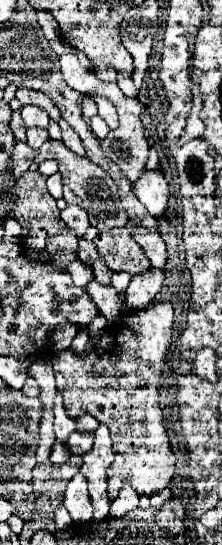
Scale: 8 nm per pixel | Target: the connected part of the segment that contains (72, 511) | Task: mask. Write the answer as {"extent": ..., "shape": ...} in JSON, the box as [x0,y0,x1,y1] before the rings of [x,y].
{"extent":[64,473,92,524],"shape":[[[76,473],[74,479],[68,483],[64,505],[74,523],[86,524],[92,519],[92,503],[88,501],[86,479],[82,477],[82,473]]]}

